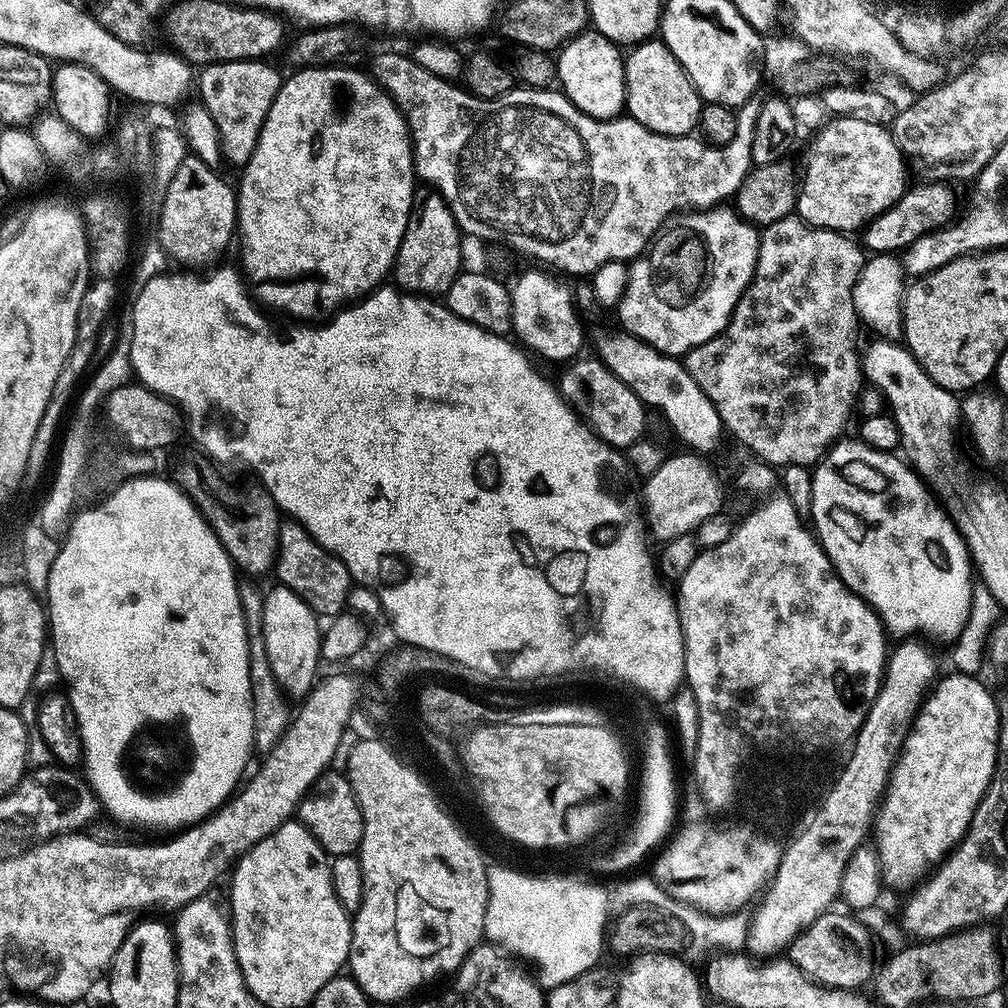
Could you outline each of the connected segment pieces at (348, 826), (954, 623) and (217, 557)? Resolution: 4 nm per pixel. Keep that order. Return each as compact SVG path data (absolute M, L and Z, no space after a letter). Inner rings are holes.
M326 771L313 782L310 790L300 800L298 820L308 827L312 837L323 846L329 857L351 856L362 842L364 815L358 806L352 784L343 771Z
M858 438L841 439L828 449L823 460L815 465L812 472L812 514L810 517L814 535L824 547L825 554L830 558L834 570L840 575L840 581L854 594L858 594L875 610L881 624L896 638L927 638L932 640L949 640L955 642L966 626L971 610L972 592L974 589L974 569L964 539L960 536L955 522L948 517L941 501L930 491L927 484L916 475L915 471L899 455L890 452L879 452Z
M149 474L147 476L137 476L135 480L127 480L111 496L77 512L72 517L72 523L68 525L68 531L60 544L60 553L58 553L57 558L54 560L53 569L50 570L46 593L46 613L47 623L50 625L50 651L57 655L57 662L60 667L59 675L62 677L63 683L68 683L66 699L74 717L74 728L78 733L82 749L82 772L88 781L88 785L92 788L92 793L99 800L101 809L105 813L108 811L120 824L133 824L136 828L172 828L171 830L183 830L193 824L199 824L207 816L211 816L237 791L238 785L245 779L246 773L249 771L248 759L251 758L252 752L254 753L256 731L254 730L252 695L250 694L250 658L247 652L246 626L243 622L242 608L239 605L237 569L226 554L224 547L220 545L219 538L213 534L212 527L204 521L204 516L200 513L199 508L192 503L192 497L183 488L173 483L171 479L168 479L169 481L159 480L158 477L159 475Z

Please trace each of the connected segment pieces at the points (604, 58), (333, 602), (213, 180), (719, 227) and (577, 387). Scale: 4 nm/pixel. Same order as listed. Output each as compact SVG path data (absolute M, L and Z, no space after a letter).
M585 30L569 40L563 48L559 49L555 57L556 79L559 91L563 92L575 108L582 110L596 120L615 120L625 111L624 103L624 56L621 49L611 40L595 30Z
M295 522L281 523L276 547L275 572L280 579L277 581L283 587L297 592L312 607L313 612L324 618L340 615L348 603L348 591L354 583L342 561L331 552L327 552L301 524Z
M188 154L184 161L174 171L169 185L166 186L165 200L158 207L160 213L160 225L154 231L154 236L160 241L169 261L177 260L180 264L189 264L189 269L200 270L203 264L215 265L220 255L228 248L228 243L233 243L234 233L237 231L236 223L236 193L237 189L232 188L216 173L217 169L211 164L202 162L194 155Z
M728 206L684 210L673 215L659 233L660 248L656 242L649 243L647 249L631 261L628 281L618 305L619 327L623 331L654 346L659 352L675 353L683 358L690 349L702 346L702 342L710 342L710 338L717 336L728 325L740 296L752 281L760 232L738 211L724 207Z
M577 359L565 367L569 368L561 374L560 380L558 379L560 394L580 413L597 436L601 436L613 448L627 450L645 435L646 406L638 398L638 394L634 394L634 390L630 390L630 386L626 386L626 382L618 379L599 359L584 359Z

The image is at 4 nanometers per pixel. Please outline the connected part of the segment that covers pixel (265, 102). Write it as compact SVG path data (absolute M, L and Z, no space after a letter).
M231 60L206 64L198 72L198 88L204 109L214 118L218 130L220 155L225 161L243 166L254 154L266 114L274 102L282 83L282 75L268 62L258 60Z

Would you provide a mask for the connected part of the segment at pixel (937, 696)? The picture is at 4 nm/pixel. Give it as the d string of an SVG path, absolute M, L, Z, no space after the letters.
M941 675L935 687L924 697L876 810L874 847L880 874L887 887L889 884L892 888L915 889L951 853L968 833L974 810L982 802L992 781L1000 733L997 701L988 700L987 690L975 675L951 675Z

